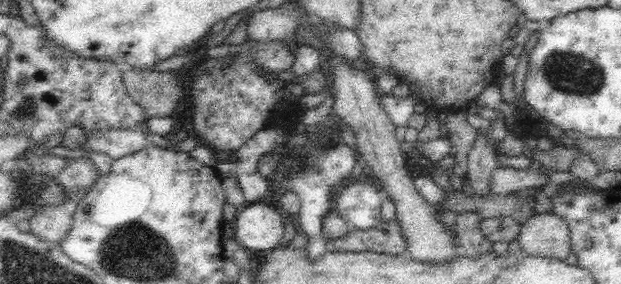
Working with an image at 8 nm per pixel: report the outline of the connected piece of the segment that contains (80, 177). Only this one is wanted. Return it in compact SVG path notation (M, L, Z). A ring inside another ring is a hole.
M70 159L68 165L56 178L56 183L61 187L63 200L69 200L77 196L81 190L87 191L96 184L100 175L95 164L89 159Z

